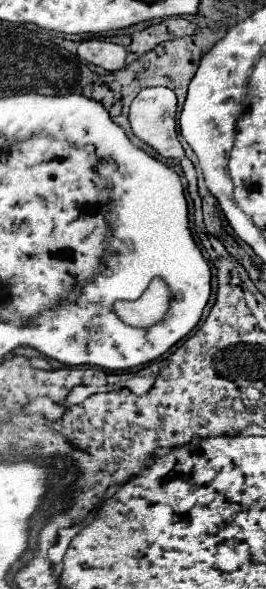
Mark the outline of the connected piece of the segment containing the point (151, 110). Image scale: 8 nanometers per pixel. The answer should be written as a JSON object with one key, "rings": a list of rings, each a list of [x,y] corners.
{"rings":[[[149,87],[143,93],[139,93],[133,103],[131,103],[131,111],[129,111],[129,123],[133,133],[145,141],[147,145],[151,145],[157,153],[167,153],[167,157],[171,159],[179,159],[185,177],[193,177],[195,175],[195,167],[193,163],[185,157],[185,151],[177,139],[177,131],[175,131],[175,113],[177,113],[177,97],[171,89],[167,87]]]}

